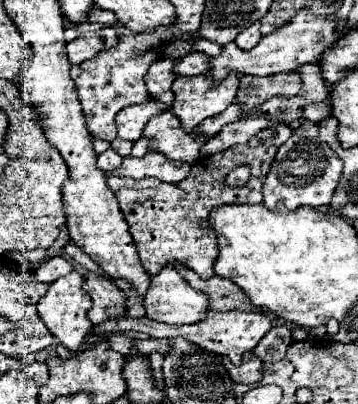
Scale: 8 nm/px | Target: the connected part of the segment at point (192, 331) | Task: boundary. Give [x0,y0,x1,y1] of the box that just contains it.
[95,311,271,365]

